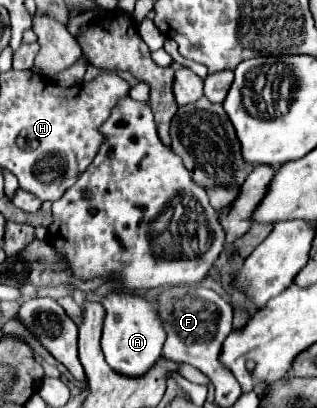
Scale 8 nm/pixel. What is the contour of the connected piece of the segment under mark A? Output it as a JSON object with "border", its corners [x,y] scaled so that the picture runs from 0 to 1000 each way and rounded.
{"border":[[[341,721],[322,735],[322,750],[334,760],[328,804],[322,804],[322,863],[334,892],[360,912],[404,926],[454,922],[505,877],[511,843],[524,833],[505,779],[492,770],[492,740],[410,721]]]}

